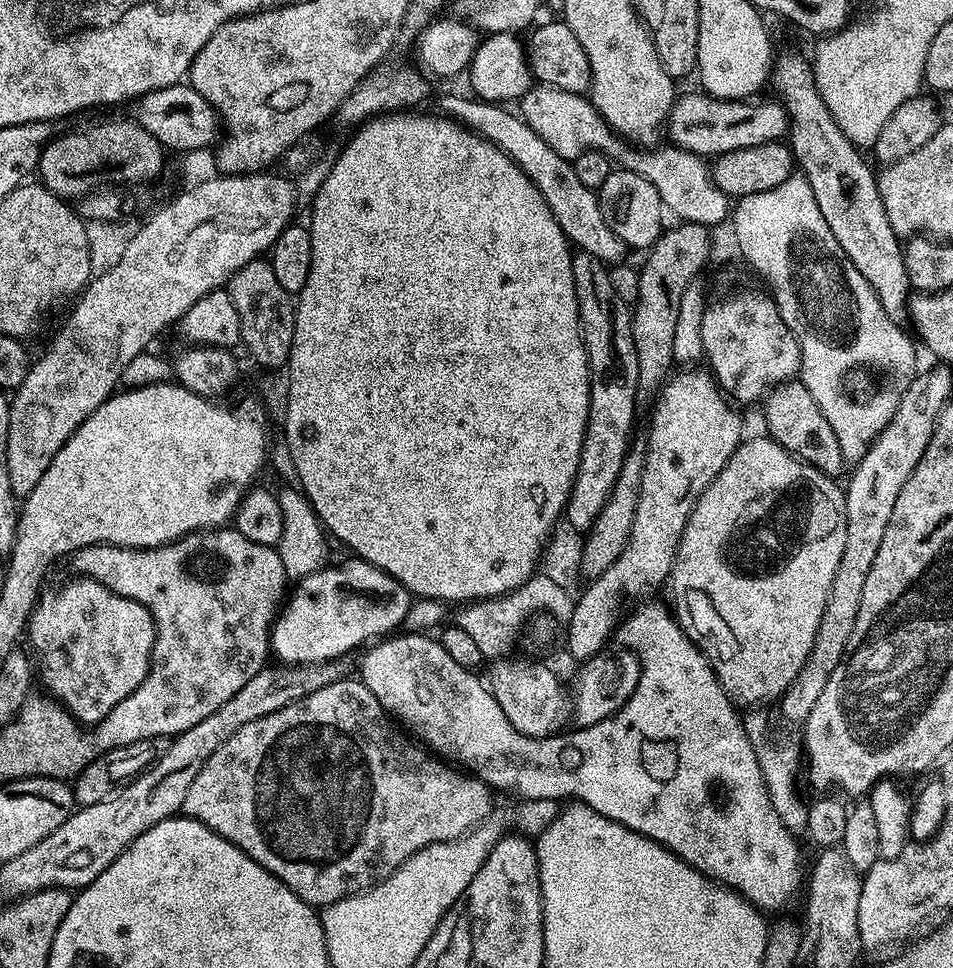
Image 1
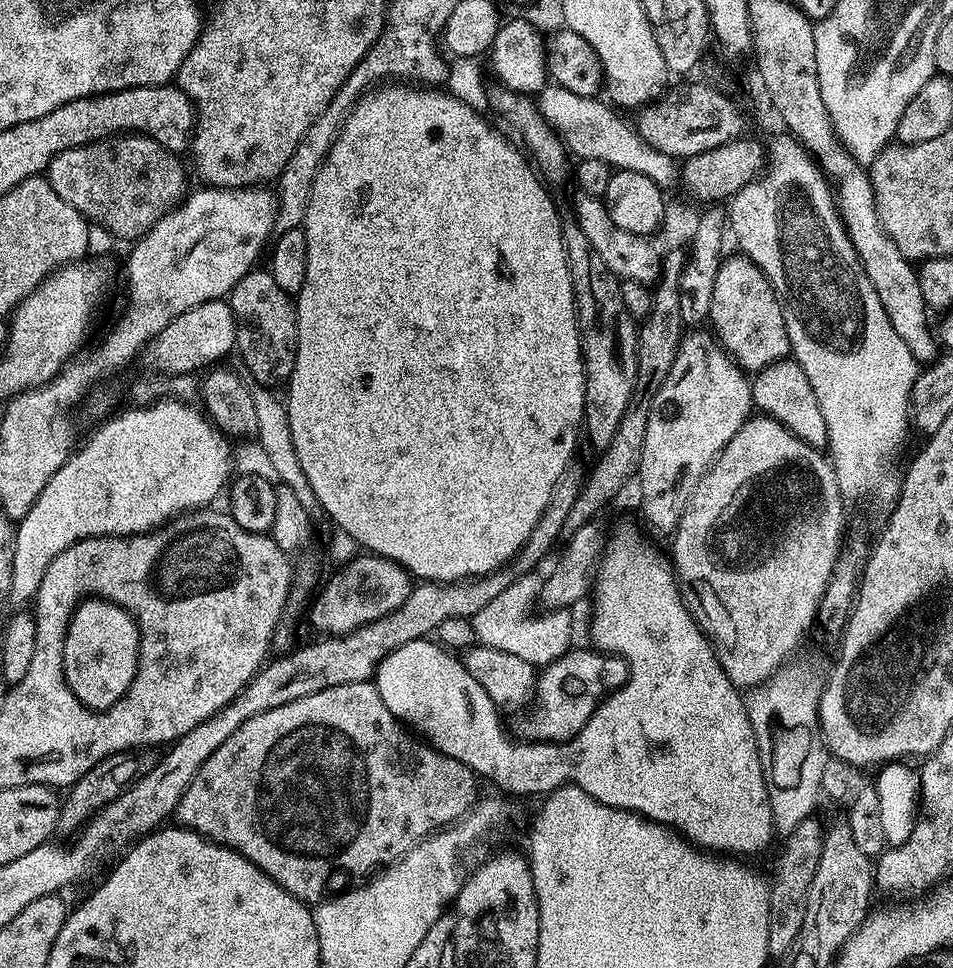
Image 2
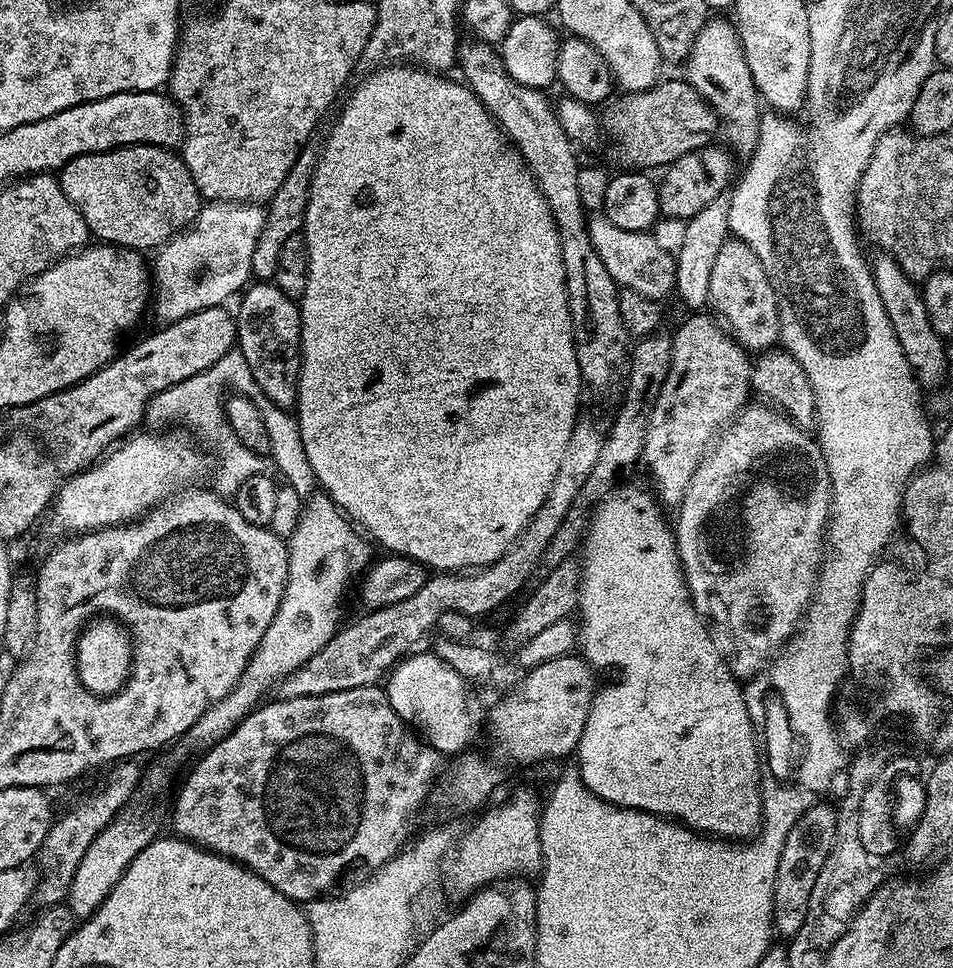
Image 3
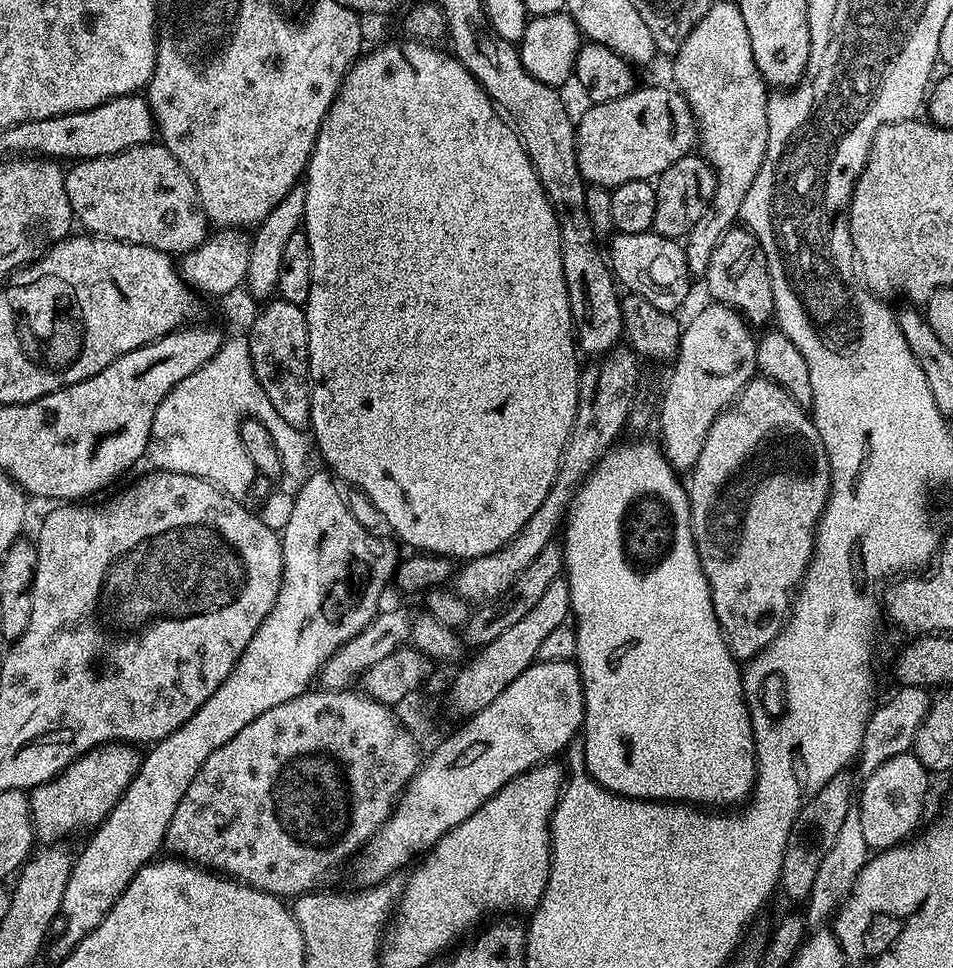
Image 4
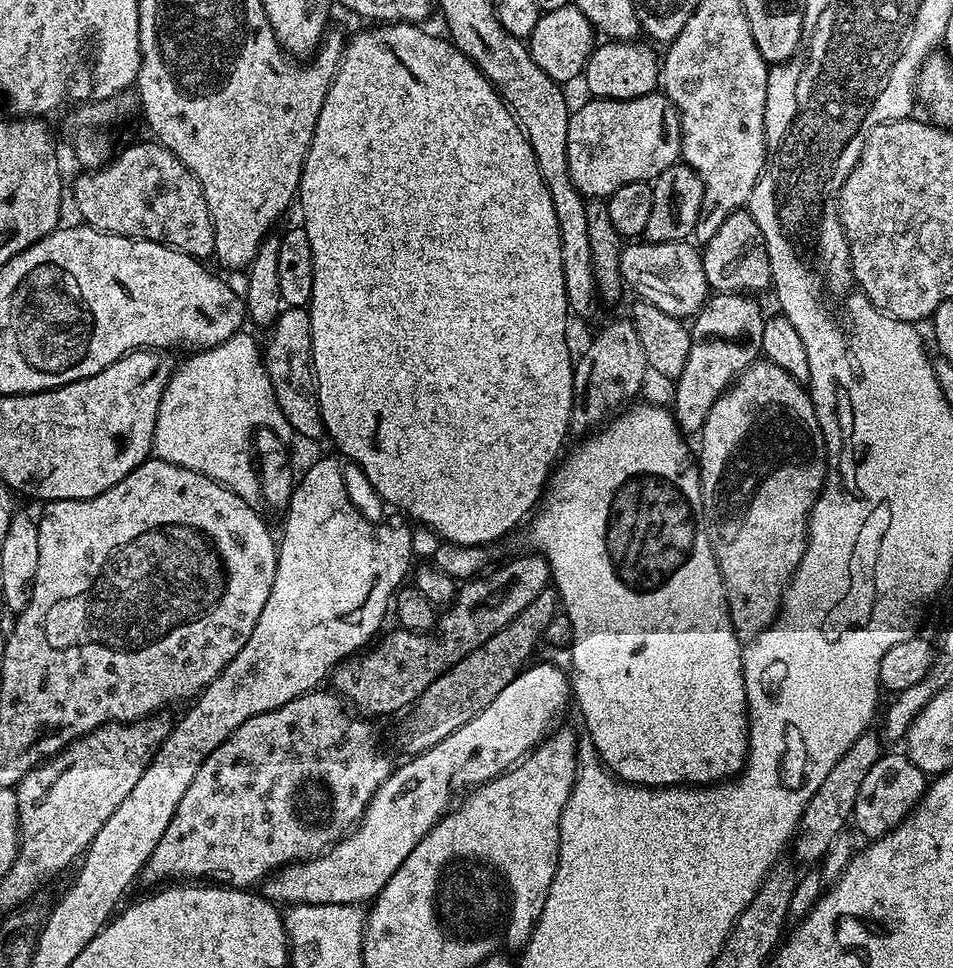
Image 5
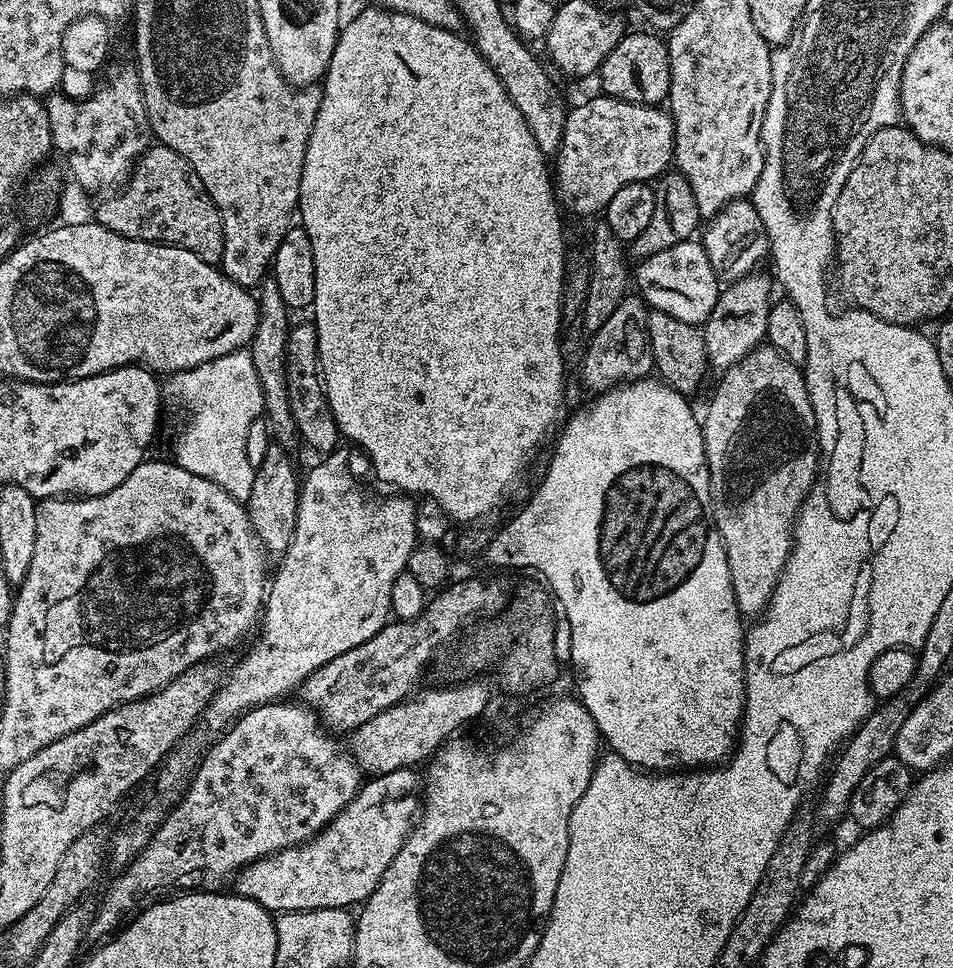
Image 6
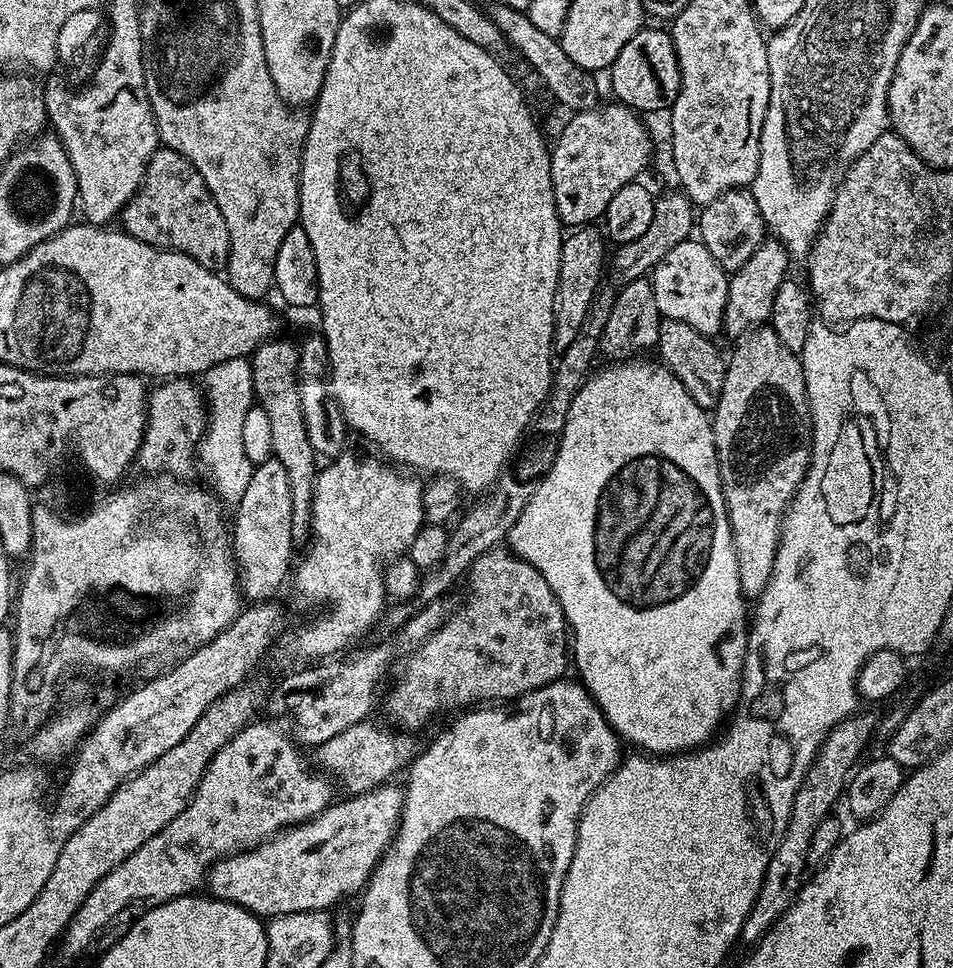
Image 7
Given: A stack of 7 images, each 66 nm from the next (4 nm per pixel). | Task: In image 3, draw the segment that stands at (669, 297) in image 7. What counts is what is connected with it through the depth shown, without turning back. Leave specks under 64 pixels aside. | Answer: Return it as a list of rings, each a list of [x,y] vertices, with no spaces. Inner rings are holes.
[[[592,214],[588,217],[588,233],[594,242],[594,250],[598,250],[598,258],[610,270],[610,278],[620,288],[638,290],[638,294],[646,294],[646,298],[664,302],[676,291],[676,257],[667,252],[658,241],[652,237],[651,231],[631,232],[622,230],[622,226],[614,226],[603,214]]]

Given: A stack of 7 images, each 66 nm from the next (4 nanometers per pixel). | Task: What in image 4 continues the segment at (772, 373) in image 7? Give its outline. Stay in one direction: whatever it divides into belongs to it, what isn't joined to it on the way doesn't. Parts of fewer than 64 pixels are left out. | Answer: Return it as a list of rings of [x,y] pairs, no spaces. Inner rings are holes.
[[[753,378],[714,418],[690,476],[692,484],[690,480],[687,489],[692,533],[710,586],[714,614],[732,655],[737,661],[747,662],[767,648],[783,628],[794,593],[816,551],[816,527],[832,488],[826,446],[805,405],[790,398],[774,381]]]

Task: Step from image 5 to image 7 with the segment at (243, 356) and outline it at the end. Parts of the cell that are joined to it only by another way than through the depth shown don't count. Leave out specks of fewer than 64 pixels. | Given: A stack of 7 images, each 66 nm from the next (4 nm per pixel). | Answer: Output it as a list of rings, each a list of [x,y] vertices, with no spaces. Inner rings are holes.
[[[230,358],[226,362],[218,362],[218,366],[203,373],[202,388],[206,393],[208,427],[198,445],[198,464],[200,460],[214,484],[217,492],[215,495],[228,502],[228,505],[235,506],[245,494],[250,474],[255,468],[250,458],[246,458],[246,449],[242,446],[242,421],[246,418],[246,410],[254,406],[251,363],[245,358]]]

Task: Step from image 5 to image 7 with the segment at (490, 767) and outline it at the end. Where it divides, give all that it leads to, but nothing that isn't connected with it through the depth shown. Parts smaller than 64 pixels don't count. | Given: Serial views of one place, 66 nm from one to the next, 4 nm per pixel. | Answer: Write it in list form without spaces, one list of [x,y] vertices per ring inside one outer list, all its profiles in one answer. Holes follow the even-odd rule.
[[[392,782],[377,784],[376,787],[371,788],[369,792],[363,792],[351,798],[343,798],[344,800],[337,799],[328,805],[326,811],[318,814],[312,820],[307,820],[305,824],[296,824],[292,828],[285,828],[283,832],[276,833],[275,836],[271,836],[268,840],[262,841],[258,846],[242,852],[234,852],[231,856],[217,860],[206,877],[207,891],[211,893],[215,899],[225,900],[231,904],[242,906],[261,918],[271,918],[281,916],[282,914],[290,914],[291,912],[323,912],[325,910],[332,910],[332,907],[334,907],[343,896],[352,896],[356,891],[357,895],[357,893],[367,885],[373,870],[378,866],[378,862],[382,857],[384,857],[384,851],[390,847],[392,837],[396,835],[396,827],[400,824],[400,812],[404,809],[404,793],[399,787],[396,789],[394,785],[395,783]]]

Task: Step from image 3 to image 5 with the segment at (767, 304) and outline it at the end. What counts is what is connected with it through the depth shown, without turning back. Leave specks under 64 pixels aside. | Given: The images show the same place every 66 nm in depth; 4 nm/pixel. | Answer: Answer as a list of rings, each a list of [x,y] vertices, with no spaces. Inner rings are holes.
[[[747,210],[732,212],[726,222],[718,229],[718,234],[703,245],[704,273],[708,279],[708,287],[713,293],[742,292],[760,294],[772,282],[770,270],[770,254],[766,250],[766,238],[762,238],[762,230],[758,230],[758,222],[754,222],[752,213]]]

